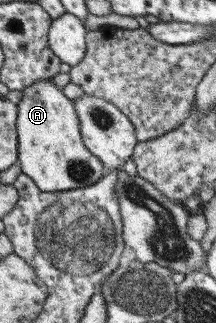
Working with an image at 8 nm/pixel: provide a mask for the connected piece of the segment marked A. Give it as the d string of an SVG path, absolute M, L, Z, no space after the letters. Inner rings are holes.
M40 78L22 90L22 99L17 105L17 161L21 170L34 182L38 190L44 193L82 189L94 185L108 171L84 145L80 120L73 103L75 101L66 97L62 89L52 82L52 78Z

